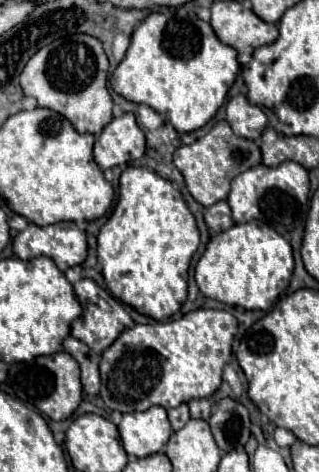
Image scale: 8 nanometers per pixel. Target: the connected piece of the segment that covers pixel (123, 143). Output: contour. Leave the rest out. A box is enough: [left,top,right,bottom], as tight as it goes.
[93,113,145,169]

